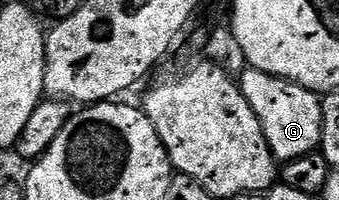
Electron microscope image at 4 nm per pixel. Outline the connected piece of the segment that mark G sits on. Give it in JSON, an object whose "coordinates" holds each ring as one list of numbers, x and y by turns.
{"coordinates":[[245,67,243,71,238,76,240,89,250,104,250,110,254,110,262,126,262,134,266,134,266,142,277,161,287,162,317,151,322,138,321,97,309,88,271,76,257,68]]}

